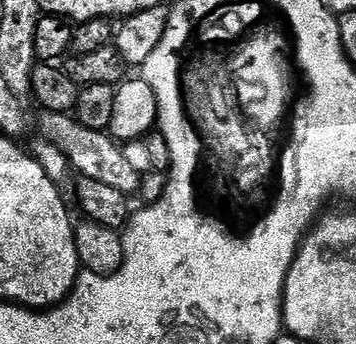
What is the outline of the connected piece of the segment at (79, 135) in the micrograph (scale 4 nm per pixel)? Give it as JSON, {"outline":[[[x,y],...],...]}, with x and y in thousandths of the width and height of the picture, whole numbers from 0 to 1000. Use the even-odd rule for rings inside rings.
{"outline":[[[132,326],[124,340],[118,387],[129,398],[121,401],[138,419],[154,422],[228,512],[303,532],[303,544],[320,544],[346,567],[368,567],[365,561],[385,555],[393,506],[348,462],[343,422],[306,384],[236,369],[219,343],[197,328]]]}

